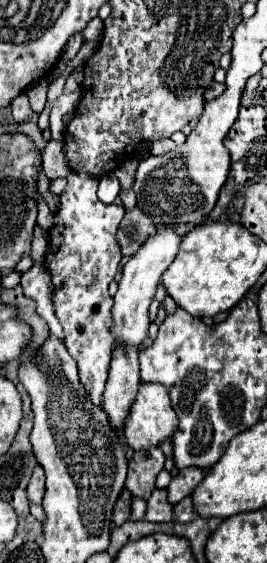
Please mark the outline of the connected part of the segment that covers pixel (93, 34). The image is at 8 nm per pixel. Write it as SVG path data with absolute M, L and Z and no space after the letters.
M96 16L96 18L92 18L90 22L88 22L88 26L84 28L84 36L86 36L86 40L100 40L100 36L104 34L104 28L102 28L104 24L102 24L102 20Z

